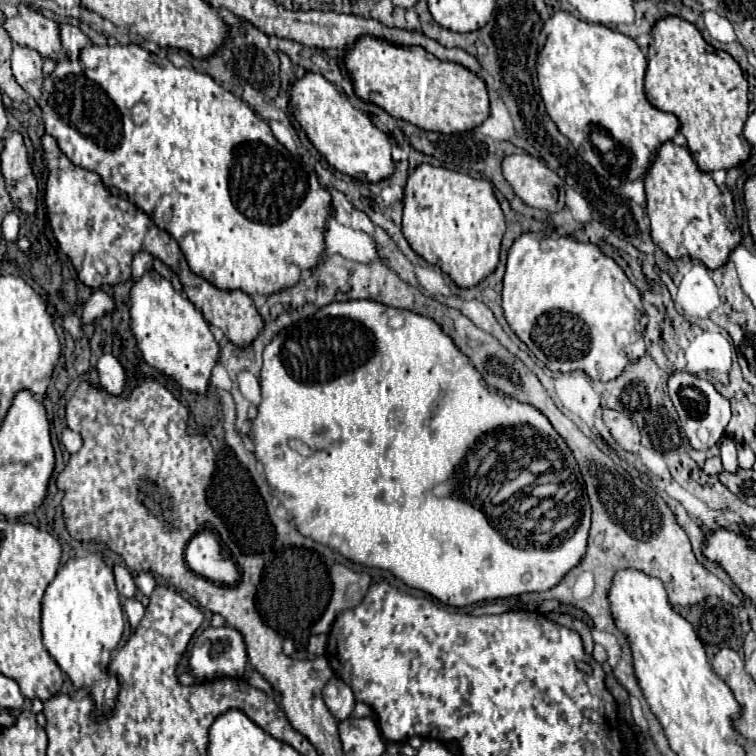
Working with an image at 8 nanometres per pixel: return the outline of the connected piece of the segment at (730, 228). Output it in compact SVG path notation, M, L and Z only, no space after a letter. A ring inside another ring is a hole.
M665 142L659 146L645 178L647 216L651 220L653 242L669 258L699 258L715 270L725 264L729 252L741 242L741 232L727 186L717 186L711 174L701 172L685 146Z

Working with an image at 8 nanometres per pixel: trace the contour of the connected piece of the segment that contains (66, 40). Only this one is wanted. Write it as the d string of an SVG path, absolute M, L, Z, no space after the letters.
M61 24L61 44L63 44L63 50L65 54L71 58L71 60L77 60L79 58L79 52L91 42L87 34L83 34L79 28L75 26L69 26L69 24Z

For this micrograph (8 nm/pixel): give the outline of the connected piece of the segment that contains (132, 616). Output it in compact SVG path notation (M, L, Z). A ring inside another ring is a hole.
M133 596L133 598L127 598L125 600L125 606L123 608L125 608L125 614L127 614L129 622L131 622L131 628L135 628L141 622L143 614L145 614L145 606L139 602L137 596Z

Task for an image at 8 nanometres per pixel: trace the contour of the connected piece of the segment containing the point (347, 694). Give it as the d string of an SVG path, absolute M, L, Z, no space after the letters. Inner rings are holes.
M333 676L325 688L323 688L323 700L327 704L327 708L331 710L331 714L337 720L345 720L351 716L353 708L355 708L355 696L351 692L351 688L339 678Z

